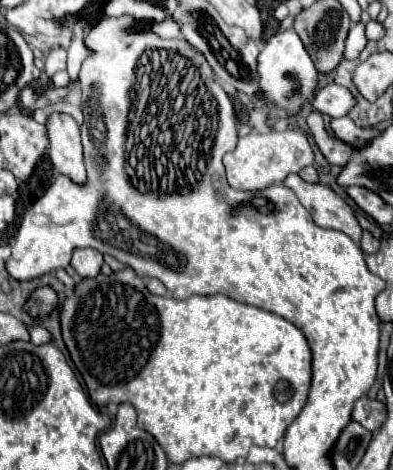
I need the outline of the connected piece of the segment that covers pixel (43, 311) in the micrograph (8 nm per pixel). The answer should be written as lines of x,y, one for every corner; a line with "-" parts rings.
43,285
33,291
33,297
29,297
29,305
25,305
25,309
29,309
33,317
49,317
49,313
53,313
57,305
59,305
57,291
49,285

